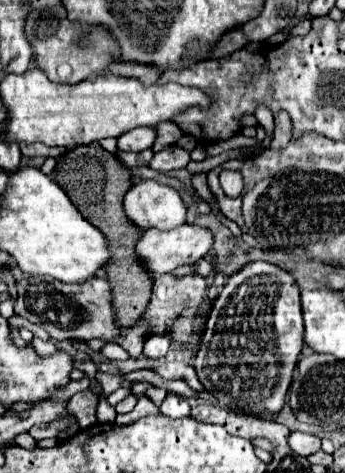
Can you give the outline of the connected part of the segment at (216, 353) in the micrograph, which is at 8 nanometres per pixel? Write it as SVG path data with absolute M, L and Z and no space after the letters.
M254 261L232 273L224 289L216 297L194 359L194 369L204 389L212 393L222 403L222 407L230 407L248 415L260 415L264 411L278 413L286 401L292 371L304 345L302 339L304 321L300 311L300 289L294 277L278 265Z

